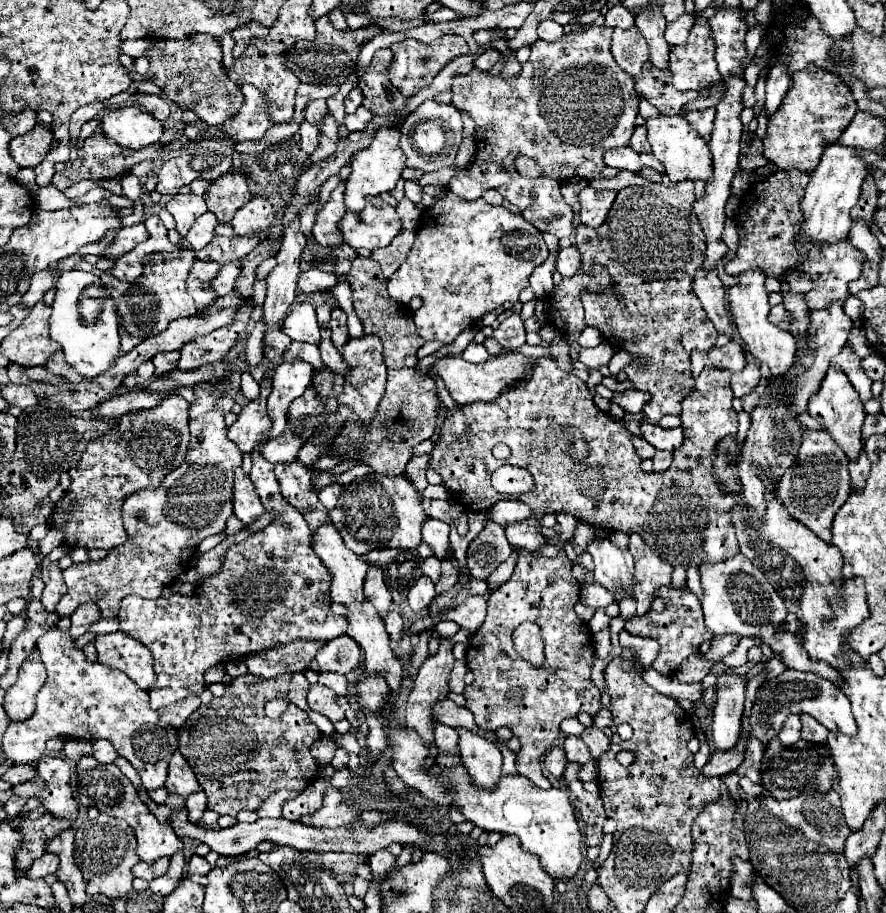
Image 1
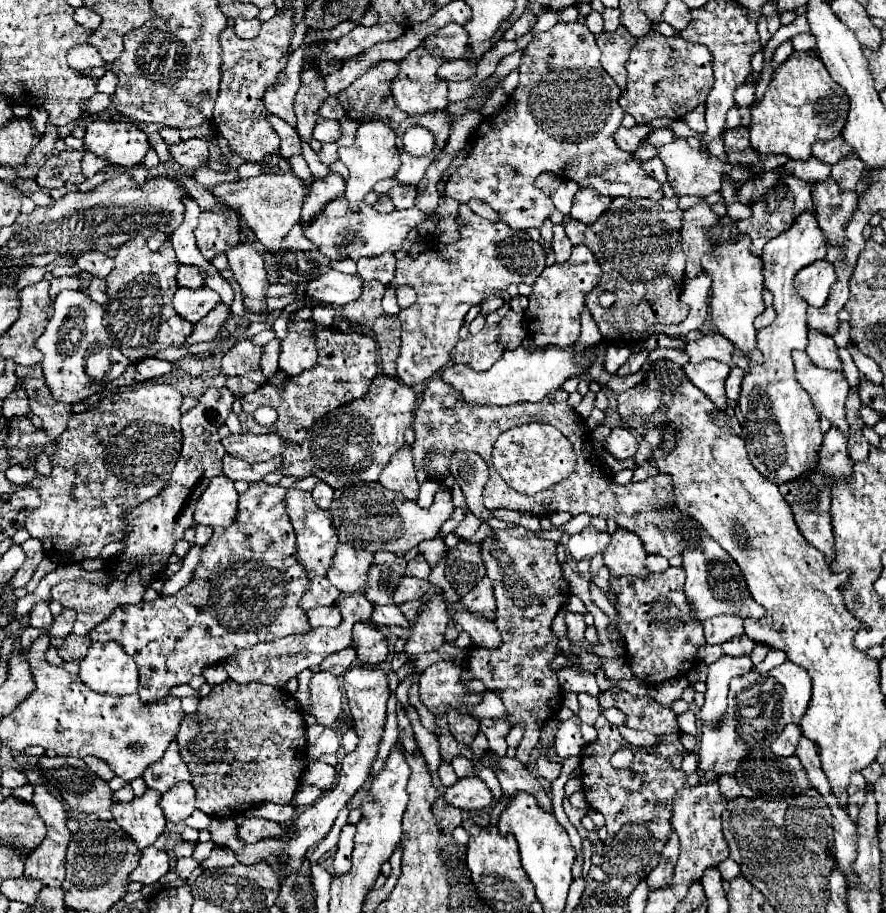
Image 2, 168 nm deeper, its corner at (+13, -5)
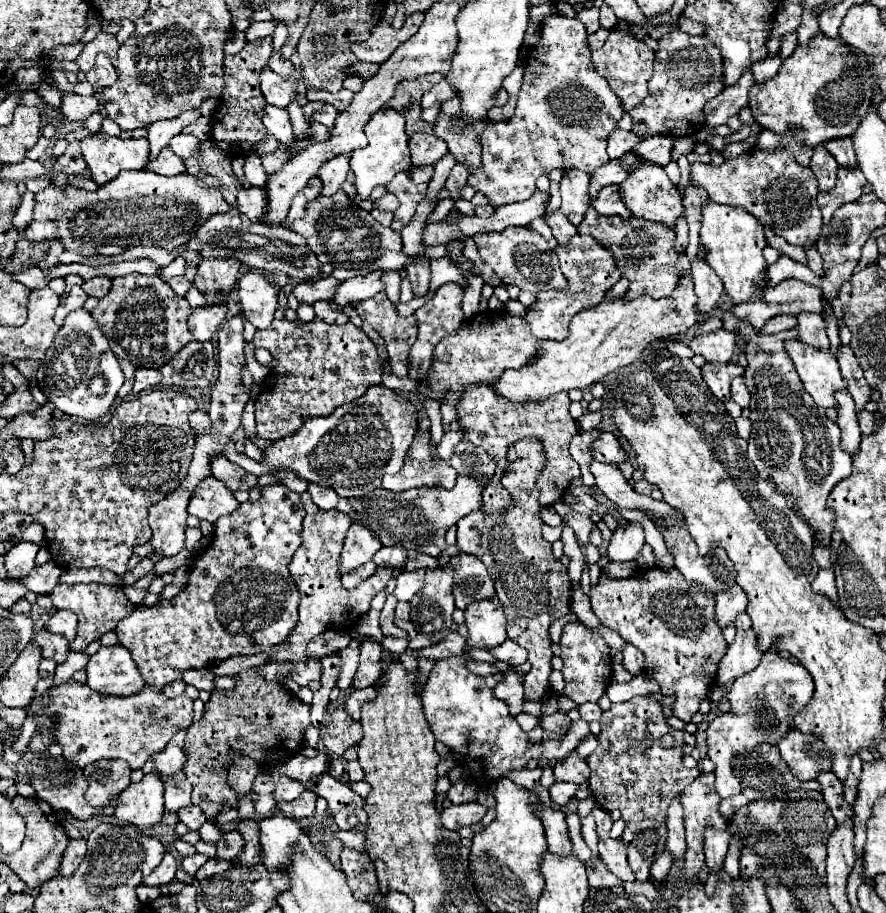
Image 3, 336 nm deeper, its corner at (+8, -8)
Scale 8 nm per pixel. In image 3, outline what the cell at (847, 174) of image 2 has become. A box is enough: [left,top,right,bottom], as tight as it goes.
[824,137,856,167]

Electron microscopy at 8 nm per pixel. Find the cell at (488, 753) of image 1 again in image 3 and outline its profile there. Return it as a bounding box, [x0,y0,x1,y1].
[442,803,486,831]

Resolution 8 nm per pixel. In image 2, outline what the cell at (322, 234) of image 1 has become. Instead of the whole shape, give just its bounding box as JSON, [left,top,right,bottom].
[301,174,345,226]

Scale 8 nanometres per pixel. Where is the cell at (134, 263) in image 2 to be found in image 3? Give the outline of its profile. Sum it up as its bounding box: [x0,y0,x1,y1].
[92,273,194,369]

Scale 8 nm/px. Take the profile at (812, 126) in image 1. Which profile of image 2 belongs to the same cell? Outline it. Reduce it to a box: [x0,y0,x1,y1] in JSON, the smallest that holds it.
[751,52,847,160]

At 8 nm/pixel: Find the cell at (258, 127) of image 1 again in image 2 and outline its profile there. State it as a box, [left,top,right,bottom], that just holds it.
[169,138,209,168]

